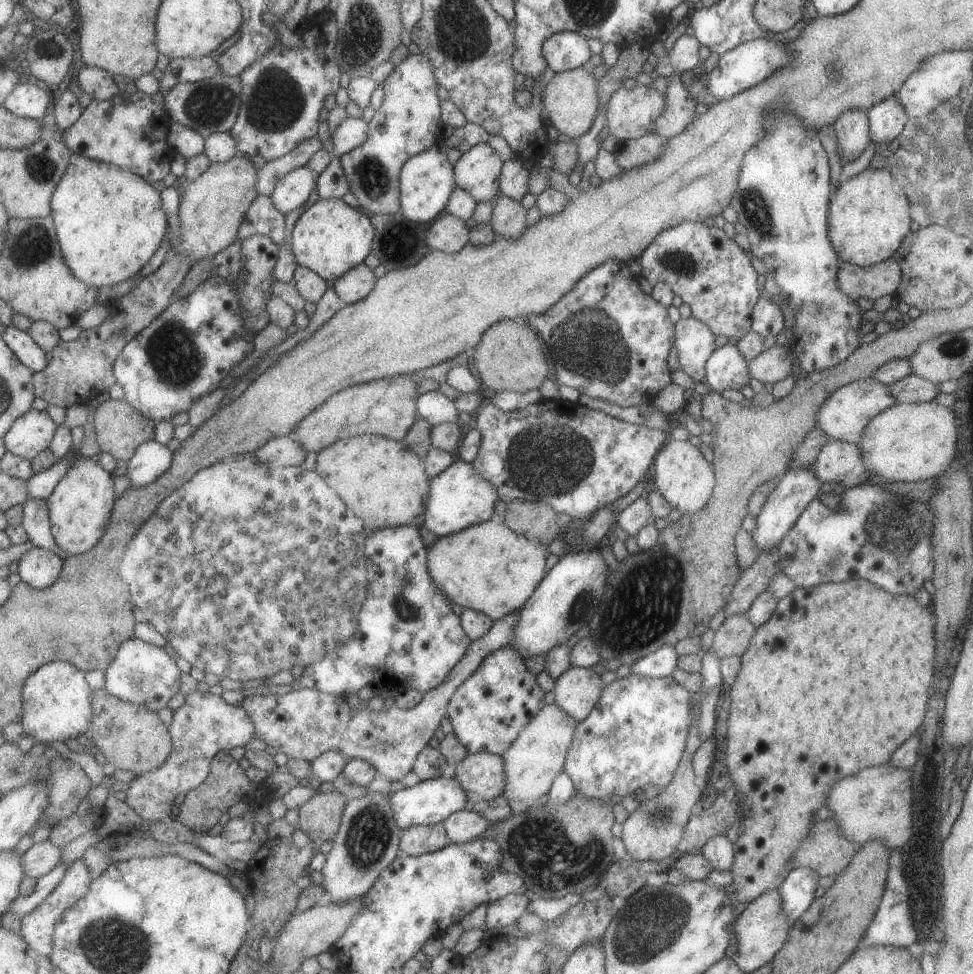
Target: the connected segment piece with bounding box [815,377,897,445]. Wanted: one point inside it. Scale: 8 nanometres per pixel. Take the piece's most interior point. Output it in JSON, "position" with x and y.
{"position":[842,417]}

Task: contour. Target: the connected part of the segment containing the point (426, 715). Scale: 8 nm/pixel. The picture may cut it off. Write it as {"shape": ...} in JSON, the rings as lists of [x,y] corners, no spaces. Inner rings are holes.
{"shape":[[[521,607],[515,610],[513,614],[507,614],[505,618],[499,618],[497,622],[492,622],[491,628],[481,638],[471,641],[466,655],[451,668],[450,674],[438,687],[424,694],[423,701],[416,708],[408,710],[398,707],[383,708],[383,710],[373,712],[369,706],[366,706],[367,708],[363,710],[361,706],[365,706],[366,703],[361,703],[360,706],[353,708],[351,711],[347,698],[343,698],[339,694],[330,694],[311,688],[292,689],[291,692],[282,696],[266,694],[264,690],[249,692],[242,706],[253,720],[255,728],[257,728],[256,738],[260,738],[267,745],[272,746],[277,753],[281,752],[289,758],[302,759],[311,763],[325,752],[339,750],[349,760],[365,760],[367,764],[373,764],[381,778],[399,784],[407,773],[413,771],[419,754],[428,746],[435,728],[441,722],[441,718],[445,718],[445,706],[451,700],[451,696],[454,696],[455,688],[459,688],[477,670],[487,654],[511,644],[511,640],[515,636],[515,624],[517,624],[517,618],[519,618],[519,610],[521,610]]]}

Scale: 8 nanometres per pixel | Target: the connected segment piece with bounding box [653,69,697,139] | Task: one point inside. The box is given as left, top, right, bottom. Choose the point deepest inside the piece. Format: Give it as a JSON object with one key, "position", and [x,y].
{"position":[679,110]}

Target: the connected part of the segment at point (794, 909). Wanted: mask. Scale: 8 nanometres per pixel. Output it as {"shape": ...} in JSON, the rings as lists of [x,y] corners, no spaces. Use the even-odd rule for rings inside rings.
{"shape":[[[807,868],[791,869],[777,888],[781,898],[781,910],[785,912],[789,924],[793,924],[814,900],[813,894],[820,879],[815,872]]]}

